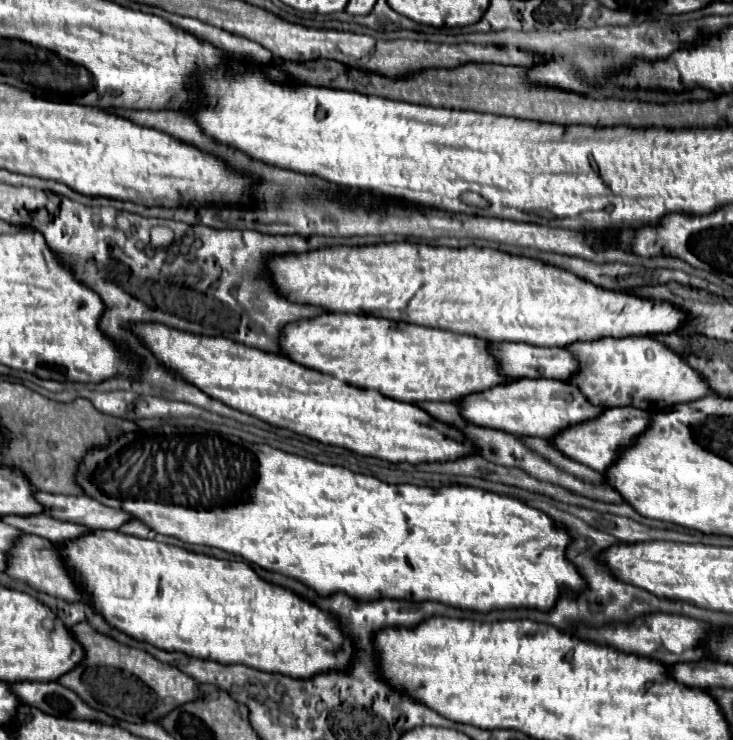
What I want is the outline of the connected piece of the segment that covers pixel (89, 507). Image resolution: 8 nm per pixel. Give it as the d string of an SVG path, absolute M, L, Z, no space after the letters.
M36 492L34 498L38 500L38 504L44 506L44 514L58 518L58 520L84 524L90 530L118 530L124 522L130 520L126 512L112 510L86 496Z

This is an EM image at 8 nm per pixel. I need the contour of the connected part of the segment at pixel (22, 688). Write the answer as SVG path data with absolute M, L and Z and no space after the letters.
M14 682L10 684L12 692L26 706L40 708L46 714L60 718L76 718L76 720L100 720L106 724L114 724L104 712L88 708L72 690L60 686L58 682Z

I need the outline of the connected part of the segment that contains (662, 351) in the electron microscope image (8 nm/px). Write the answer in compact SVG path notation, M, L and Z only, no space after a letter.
M604 338L576 342L566 348L580 360L580 372L572 376L570 384L576 384L594 406L632 406L646 412L658 412L678 402L690 402L712 394L702 376L698 376L678 354L650 338Z

